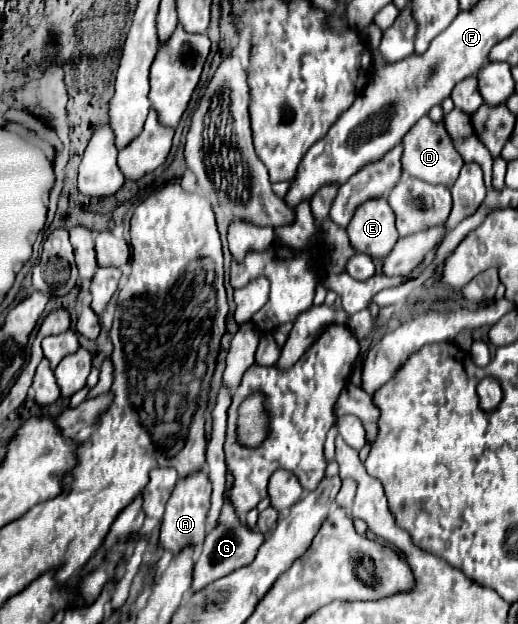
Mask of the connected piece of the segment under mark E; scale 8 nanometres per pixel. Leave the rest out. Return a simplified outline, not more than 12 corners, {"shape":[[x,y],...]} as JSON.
{"shape":[[382,196],[360,204],[346,232],[356,252],[386,258],[398,240]]}

